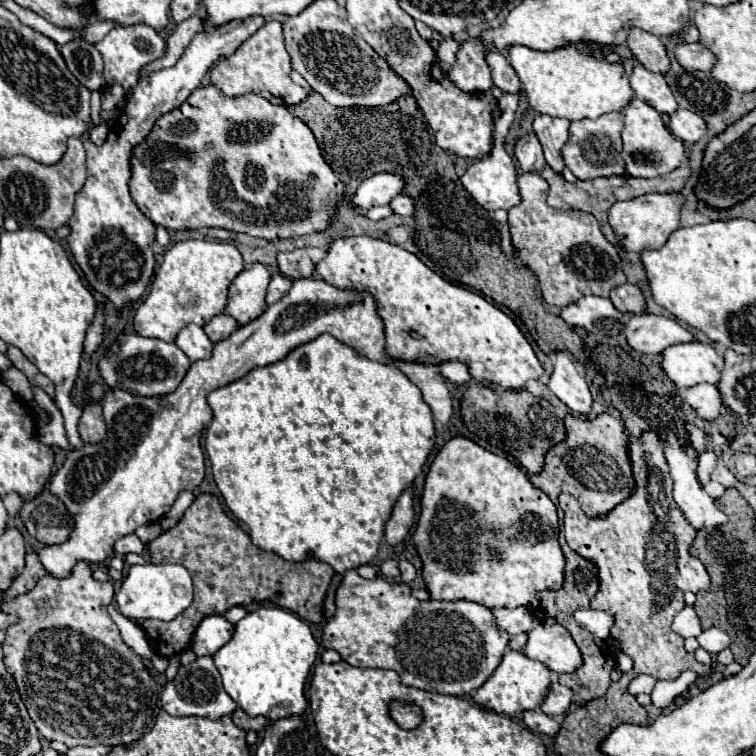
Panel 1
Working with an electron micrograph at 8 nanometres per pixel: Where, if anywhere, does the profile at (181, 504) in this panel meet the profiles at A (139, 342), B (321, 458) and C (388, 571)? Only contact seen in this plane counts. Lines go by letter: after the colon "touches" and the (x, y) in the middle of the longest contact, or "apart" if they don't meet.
A: apart
B: apart
C: apart

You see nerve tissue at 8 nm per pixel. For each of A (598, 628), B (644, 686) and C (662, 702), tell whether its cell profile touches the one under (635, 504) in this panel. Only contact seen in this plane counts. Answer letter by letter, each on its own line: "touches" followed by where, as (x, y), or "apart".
A: touches (610, 614)
B: touches (646, 673)
C: touches (679, 675)

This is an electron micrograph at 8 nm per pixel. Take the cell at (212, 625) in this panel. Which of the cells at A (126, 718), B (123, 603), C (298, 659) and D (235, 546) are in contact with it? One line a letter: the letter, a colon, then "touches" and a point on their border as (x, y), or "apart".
A: apart
B: apart
C: touches (227, 642)
D: touches (199, 624)

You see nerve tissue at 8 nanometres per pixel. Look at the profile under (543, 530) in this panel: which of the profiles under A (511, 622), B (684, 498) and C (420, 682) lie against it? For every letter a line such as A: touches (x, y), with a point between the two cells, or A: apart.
A: touches (510, 607)
B: apart
C: touches (462, 599)

